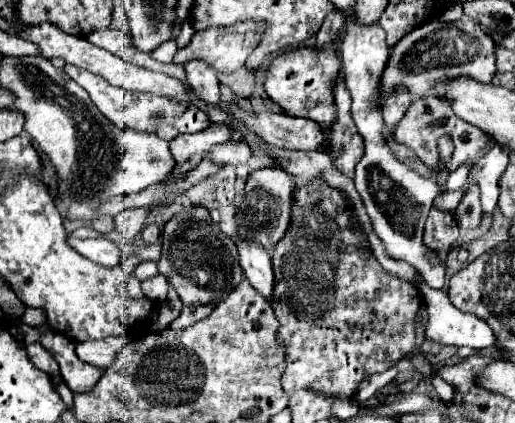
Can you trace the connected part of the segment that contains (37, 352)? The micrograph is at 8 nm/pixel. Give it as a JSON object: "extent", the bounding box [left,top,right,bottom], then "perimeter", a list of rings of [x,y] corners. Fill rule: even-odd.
{"extent":[26,344,60,376],"perimeter":[[[30,344],[26,346],[26,352],[28,352],[28,358],[30,362],[40,368],[42,372],[46,372],[48,376],[60,376],[60,368],[58,368],[58,362],[50,356],[50,352],[46,352],[40,344]]]}

